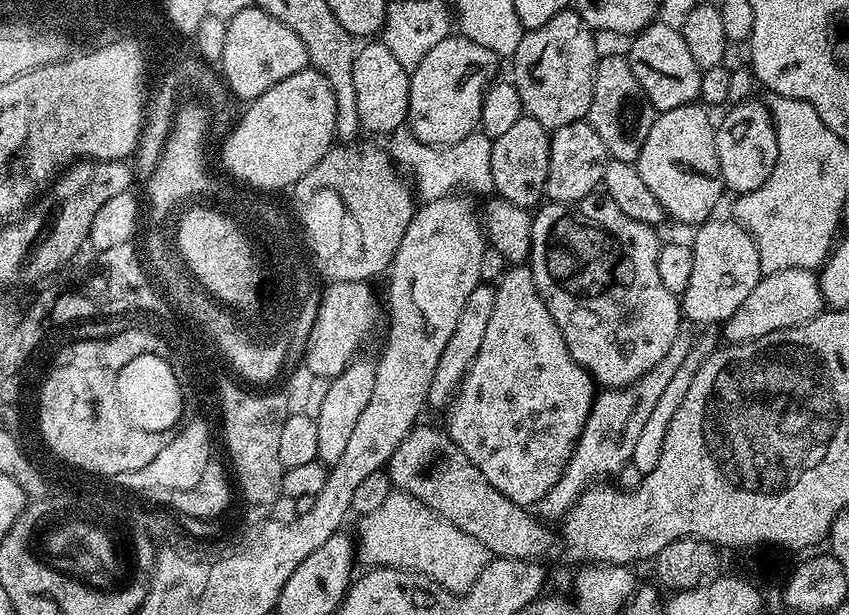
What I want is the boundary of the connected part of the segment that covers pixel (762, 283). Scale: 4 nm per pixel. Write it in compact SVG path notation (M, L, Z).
M795 268L778 270L761 275L758 286L750 290L746 302L734 310L734 314L722 325L722 336L728 344L741 344L762 338L766 334L796 328L807 320L813 320L825 311L824 295L820 289L820 277L813 269Z

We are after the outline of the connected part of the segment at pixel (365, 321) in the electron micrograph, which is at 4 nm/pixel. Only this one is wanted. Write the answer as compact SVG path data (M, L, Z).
M332 282L324 288L317 317L307 336L303 367L309 368L313 377L331 378L342 374L342 370L357 359L364 339L376 328L376 296L371 283Z

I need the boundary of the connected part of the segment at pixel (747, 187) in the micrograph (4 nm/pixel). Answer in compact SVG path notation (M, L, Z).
M744 100L741 104L735 104L733 103L727 109L729 112L721 120L719 117L718 123L715 125L716 153L718 154L718 166L724 179L725 189L729 193L739 194L758 190L758 186L762 186L766 178L770 178L770 174L778 162L778 138L772 116L768 113L767 103L760 101L759 104L756 100Z

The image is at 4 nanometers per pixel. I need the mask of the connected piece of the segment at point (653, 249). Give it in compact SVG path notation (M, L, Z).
M600 194L587 196L573 204L548 202L532 216L530 267L532 269L532 280L536 283L536 293L544 299L546 310L550 310L554 322L562 334L564 345L568 347L574 362L585 368L592 375L593 381L605 389L624 388L642 378L647 371L653 370L654 366L658 365L658 362L661 362L665 355L669 353L675 335L682 327L681 301L670 290L666 290L666 286L662 286L662 278L658 278L658 250L662 240L661 237L656 237L656 232L657 229L653 225L634 222L634 218L622 214L622 210L618 210L618 206L606 202L605 197Z

